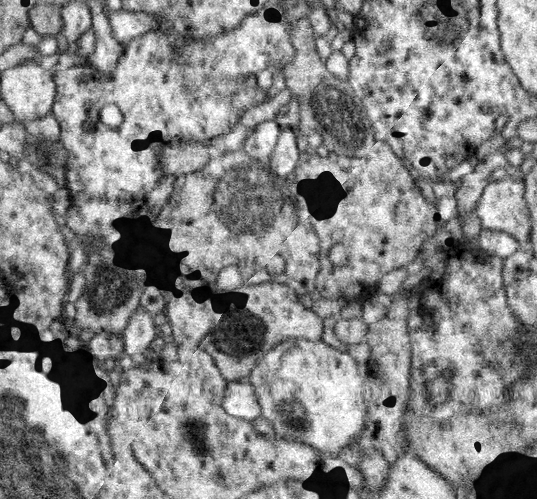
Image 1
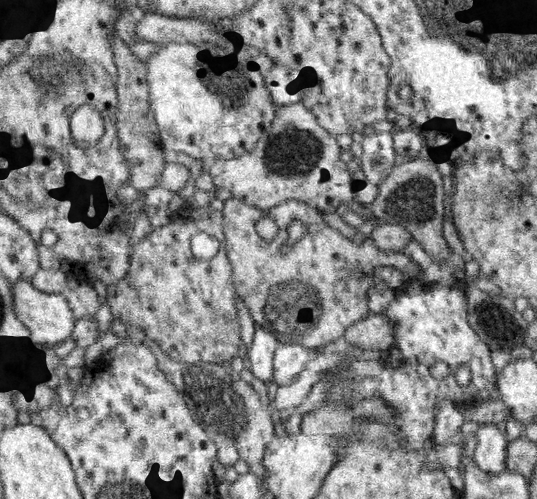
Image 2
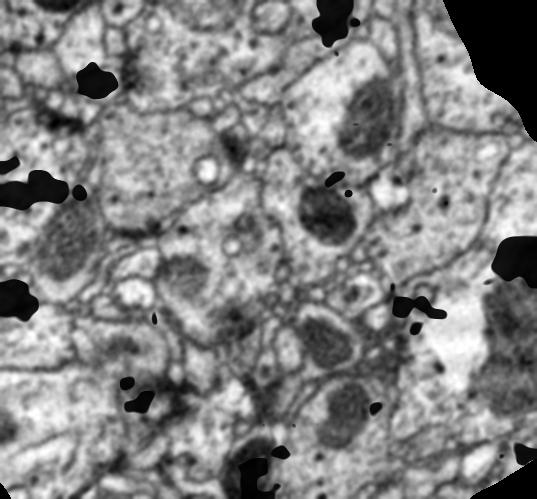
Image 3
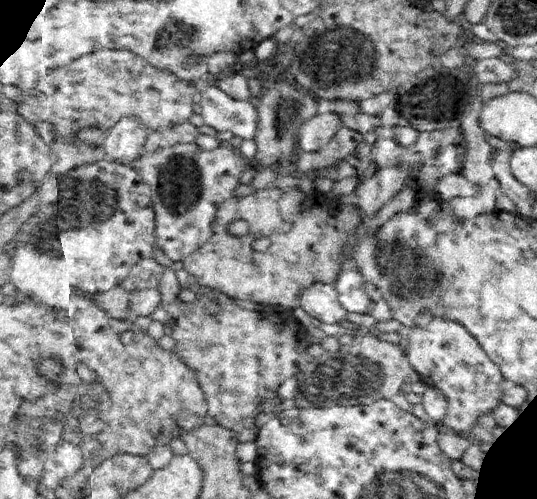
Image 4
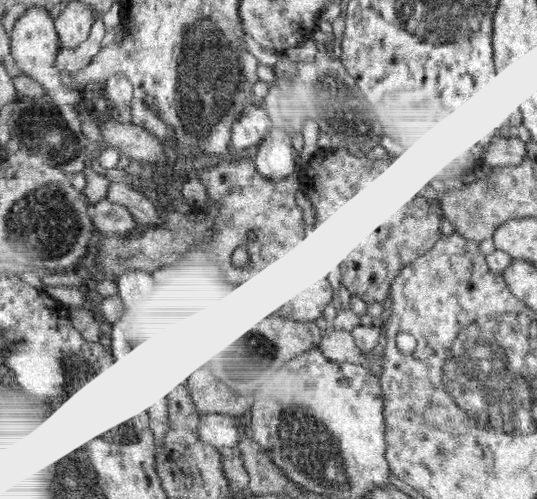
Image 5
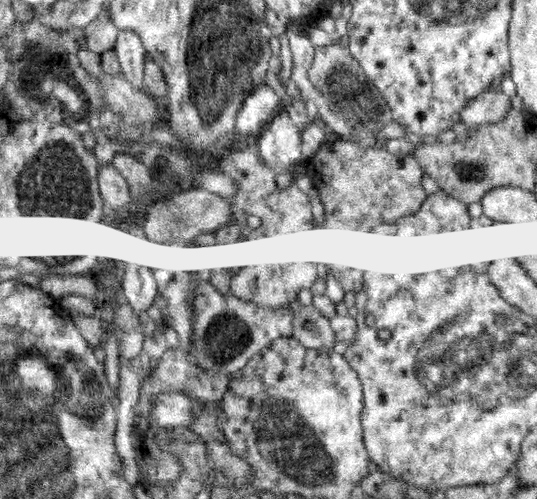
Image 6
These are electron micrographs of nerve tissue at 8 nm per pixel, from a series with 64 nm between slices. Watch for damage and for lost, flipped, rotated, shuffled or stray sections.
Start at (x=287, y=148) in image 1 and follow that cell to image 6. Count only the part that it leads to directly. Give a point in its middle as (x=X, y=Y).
(x=281, y=145)

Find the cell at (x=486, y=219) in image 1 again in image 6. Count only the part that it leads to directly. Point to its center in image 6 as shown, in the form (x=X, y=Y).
(x=516, y=205)

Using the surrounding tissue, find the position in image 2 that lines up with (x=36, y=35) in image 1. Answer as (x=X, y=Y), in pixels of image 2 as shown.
(x=526, y=437)

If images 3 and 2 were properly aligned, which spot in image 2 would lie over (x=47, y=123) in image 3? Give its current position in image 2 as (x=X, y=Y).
(x=98, y=376)

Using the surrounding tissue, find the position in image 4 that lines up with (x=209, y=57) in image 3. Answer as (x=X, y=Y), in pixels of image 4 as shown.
(x=117, y=368)

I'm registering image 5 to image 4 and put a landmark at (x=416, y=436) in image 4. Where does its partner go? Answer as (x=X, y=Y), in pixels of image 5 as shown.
(x=364, y=16)

